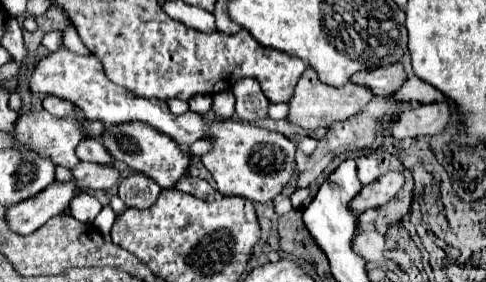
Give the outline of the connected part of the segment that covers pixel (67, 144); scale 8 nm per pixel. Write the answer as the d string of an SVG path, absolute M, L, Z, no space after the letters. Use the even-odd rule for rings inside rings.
M76 106L76 112L78 114L66 116L66 118L56 118L56 116L44 114L44 112L22 114L16 124L16 138L18 138L16 148L30 148L34 152L40 152L40 154L52 158L56 166L66 166L72 170L78 164L78 156L74 154L74 148L80 142L82 128L84 128L84 116L82 116L84 112L78 106Z

